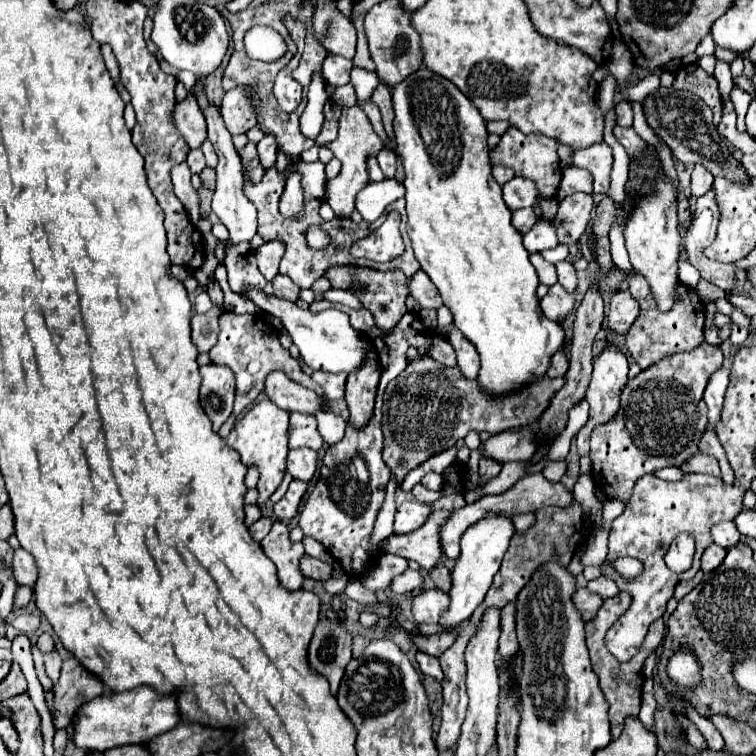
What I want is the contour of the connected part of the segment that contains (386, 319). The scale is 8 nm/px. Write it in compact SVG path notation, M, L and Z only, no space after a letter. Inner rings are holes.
M336 266L336 268L330 268L324 276L332 282L332 288L344 288L356 294L358 300L372 312L378 328L384 332L394 330L396 322L400 322L400 318L408 312L406 306L409 293L408 278L402 274L402 270L380 272L372 268L360 268L360 266Z

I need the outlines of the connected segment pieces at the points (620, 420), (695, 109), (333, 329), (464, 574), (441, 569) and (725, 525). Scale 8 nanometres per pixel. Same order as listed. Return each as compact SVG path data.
M702 342L696 350L676 352L658 364L642 370L636 378L628 380L622 392L622 406L612 422L596 426L590 438L590 456L592 456L592 478L594 484L606 494L606 498L618 498L628 502L636 480L644 474L654 473L664 466L678 466L686 462L692 454L698 452L698 442L706 430L706 404L704 404L704 386L708 376L722 366L722 350Z
M660 86L656 92L648 94L642 100L644 116L648 126L654 130L656 136L660 136L666 146L672 150L672 156L682 164L702 164L712 172L712 176L724 176L728 180L746 184L748 174L744 172L744 166L732 158L732 148L726 140L720 138L716 132L716 126L712 124L712 110L706 106L702 98L698 98L692 92L674 90Z
M250 290L244 294L246 298L250 298L258 308L262 308L264 312L276 316L282 320L284 328L288 330L288 334L292 336L294 344L300 348L300 356L304 358L304 362L312 368L312 370L324 370L324 372L352 372L358 370L368 354L368 342L364 340L364 336L354 330L348 322L348 314L340 312L340 310L322 310L322 312L310 312L310 310L302 310L298 308L294 302L276 298L276 296L266 296L262 290Z
M488 514L484 520L476 522L474 526L470 526L466 530L466 534L462 536L462 542L460 542L460 546L462 546L460 558L456 560L456 566L452 570L452 586L448 590L450 606L442 614L440 624L438 624L444 632L456 630L460 626L460 622L468 620L472 616L472 612L482 604L482 600L492 584L492 578L500 568L502 556L508 550L508 542L510 542L512 534L514 534L514 526L512 526L510 518L506 518L506 516L500 518L500 514Z
M434 566L432 570L430 570L430 578L434 580L434 584L440 588L440 590L448 590L448 586L450 586L450 572L448 572L448 568L446 566Z
M720 522L720 524L712 526L710 534L712 534L712 540L716 544L720 544L722 548L730 548L740 542L740 534L732 522Z

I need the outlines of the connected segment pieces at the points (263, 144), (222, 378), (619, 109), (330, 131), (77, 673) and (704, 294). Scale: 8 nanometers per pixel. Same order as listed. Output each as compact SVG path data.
M270 134L264 136L264 138L258 142L256 148L258 148L258 158L260 158L260 164L264 166L264 170L272 168L274 162L276 162L276 152L278 152L274 136L270 136Z
M206 364L206 366L200 366L200 374L202 374L200 404L208 414L208 418L212 420L214 432L218 432L220 426L232 414L232 404L236 394L234 372L228 370L228 366Z
M620 102L620 104L616 106L616 122L618 122L618 126L630 128L630 126L632 126L632 120L634 120L632 106L630 106L628 102Z
M325 120L321 132L318 134L318 138L314 140L316 146L322 146L322 144L328 144L328 142L336 140L338 136L338 128L338 122Z
M68 658L62 664L62 676L54 685L54 708L50 710L52 723L56 730L66 728L74 712L88 700L100 696L104 684L86 672L76 658Z
M700 279L700 284L698 284L698 288L696 288L696 292L698 292L698 296L702 302L708 303L714 299L725 298L725 291L721 288L717 287L714 284L710 284L709 281Z

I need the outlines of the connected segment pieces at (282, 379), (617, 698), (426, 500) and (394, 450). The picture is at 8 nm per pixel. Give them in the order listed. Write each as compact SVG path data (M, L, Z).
M278 370L268 374L264 392L282 410L294 410L302 414L314 414L316 410L320 410L320 398L314 390L292 382L284 372Z
M620 592L618 596L614 598L608 598L604 600L602 608L598 610L598 616L586 624L586 644L588 644L588 650L590 650L590 660L592 660L592 668L594 672L598 674L600 678L600 688L610 704L610 724L612 724L612 736L618 738L622 734L622 728L624 728L624 720L630 718L630 716L638 716L638 710L640 710L640 698L642 698L642 666L644 666L644 660L648 658L650 652L654 652L658 648L658 644L662 642L664 634L666 634L666 628L660 620L660 624L656 622L656 626L650 626L648 630L648 636L640 648L640 652L628 660L628 662L618 662L610 652L608 648L604 646L604 636L608 632L608 628L622 616L632 604L632 598L630 594L624 594Z
M416 484L416 486L412 488L412 496L414 496L418 502L422 502L422 504L432 504L432 502L436 502L436 498L440 498L441 492L430 492L430 490L426 490L422 484Z
M422 356L418 360L412 360L406 370L400 374L400 378L392 380L386 386L384 392L384 404L382 404L382 432L384 432L384 462L388 464L388 468L392 470L392 474L396 476L398 488L404 480L404 476L414 470L416 466L420 466L422 462L426 462L430 456L436 456L448 448L452 448L456 444L456 440L464 438L470 430L476 432L490 432L490 434L500 434L504 430L518 430L520 426L528 426L528 422L536 422L542 412L548 408L552 396L562 388L566 378L540 378L534 384L522 388L520 392L508 394L504 398L490 398L486 396L480 388L476 380L466 380L458 368L446 368L440 366L438 362L434 362L428 356Z

